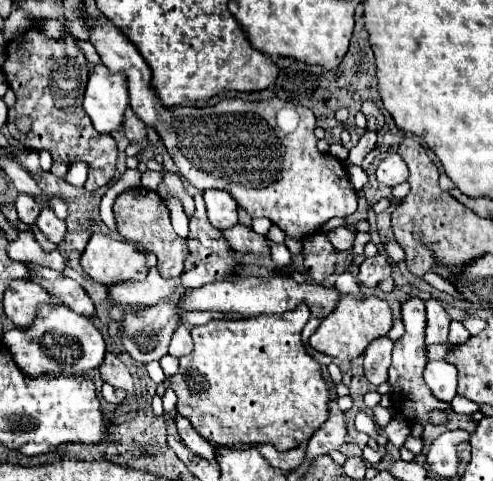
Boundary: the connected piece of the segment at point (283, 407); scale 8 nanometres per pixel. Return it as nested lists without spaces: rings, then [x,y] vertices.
[[[300,305],[292,311],[286,311],[282,315],[260,315],[260,317],[250,317],[250,319],[238,319],[238,321],[230,321],[230,319],[212,319],[206,325],[194,327],[192,329],[192,339],[194,339],[194,351],[186,357],[180,357],[180,371],[172,377],[172,389],[178,397],[176,403],[176,411],[186,417],[192,427],[212,445],[216,447],[224,447],[224,445],[234,445],[234,443],[272,443],[278,451],[288,451],[294,449],[302,443],[306,443],[314,431],[328,419],[328,389],[326,383],[320,375],[320,365],[306,353],[302,341],[300,341],[300,333],[304,329],[304,325],[310,319],[310,311],[306,305]]]

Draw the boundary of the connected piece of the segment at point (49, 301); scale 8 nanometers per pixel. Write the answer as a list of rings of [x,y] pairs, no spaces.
[[[12,281],[8,291],[4,293],[4,313],[8,319],[14,321],[16,327],[28,329],[34,319],[40,305],[56,305],[58,299],[48,295],[44,287],[32,281]]]

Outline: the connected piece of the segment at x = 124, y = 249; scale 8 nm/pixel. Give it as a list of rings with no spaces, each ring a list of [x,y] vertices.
[[[92,235],[80,265],[88,277],[102,285],[120,281],[140,281],[146,277],[144,255],[134,249],[128,241],[118,241],[108,235]]]

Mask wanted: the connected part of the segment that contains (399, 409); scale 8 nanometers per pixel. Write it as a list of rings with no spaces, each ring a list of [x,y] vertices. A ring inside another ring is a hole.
[[[412,297],[408,299],[406,303],[402,303],[402,321],[404,321],[404,327],[406,327],[406,333],[394,343],[394,351],[392,351],[392,365],[390,365],[390,387],[392,387],[392,409],[396,413],[402,413],[406,419],[410,421],[418,421],[422,423],[424,431],[422,431],[422,441],[424,441],[424,449],[420,455],[416,455],[416,463],[424,465],[424,459],[426,459],[426,451],[428,451],[428,445],[444,431],[450,431],[450,429],[466,429],[468,433],[472,433],[476,429],[476,421],[470,417],[470,415],[460,415],[456,411],[452,411],[450,403],[444,403],[440,399],[436,399],[432,395],[432,391],[428,391],[428,385],[424,383],[422,379],[422,371],[424,371],[424,365],[426,365],[426,343],[424,343],[424,327],[426,327],[426,309],[424,309],[424,301],[418,299],[418,297]],[[432,409],[444,409],[448,411],[448,423],[446,425],[430,425],[428,421],[428,415]]]

